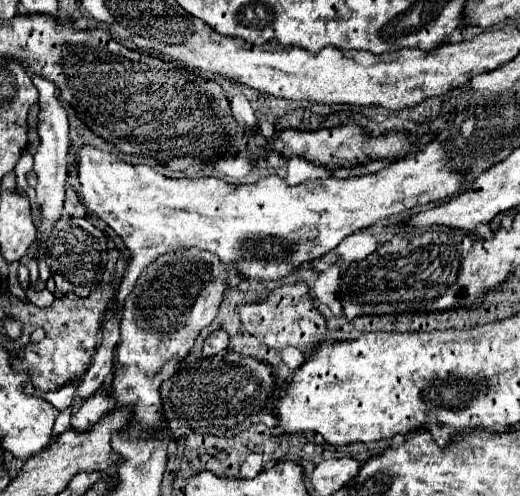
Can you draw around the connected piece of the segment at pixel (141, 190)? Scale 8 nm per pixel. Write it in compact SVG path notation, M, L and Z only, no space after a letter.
M431 141L411 157L399 159L389 167L373 175L363 177L325 177L299 183L295 187L287 185L285 179L269 175L253 185L231 185L217 177L203 179L169 179L147 165L129 165L119 161L113 153L99 151L91 145L81 147L79 161L79 181L83 187L83 199L87 209L99 215L127 245L129 254L125 276L116 295L117 313L122 316L124 302L133 291L141 271L155 261L159 255L197 247L215 253L221 263L235 263L239 275L255 281L277 281L293 273L301 263L313 261L331 249L335 249L347 235L373 225L375 221L399 215L417 205L427 205L433 201L443 201L461 189L463 175L453 171L449 163L449 151L439 143Z

